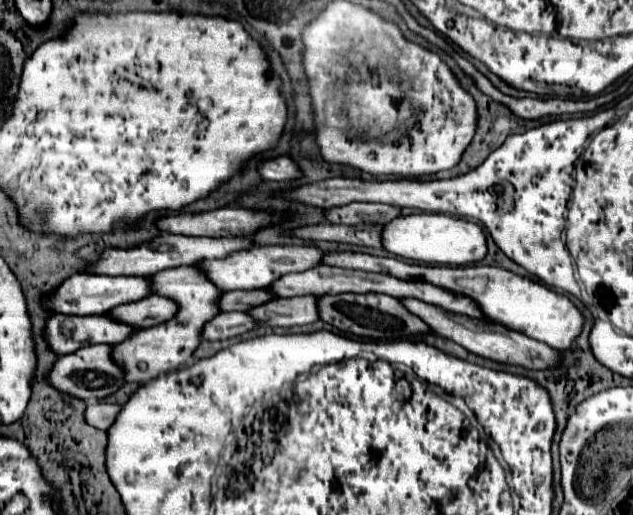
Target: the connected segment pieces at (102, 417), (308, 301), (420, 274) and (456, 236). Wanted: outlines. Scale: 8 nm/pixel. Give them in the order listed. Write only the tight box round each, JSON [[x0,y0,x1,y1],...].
[[86,402,122,430],[248,296,320,328],[324,252,584,350],[382,214,488,264]]

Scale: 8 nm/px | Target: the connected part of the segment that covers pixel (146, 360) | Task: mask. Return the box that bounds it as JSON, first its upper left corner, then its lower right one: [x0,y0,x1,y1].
[114,266,222,382]

